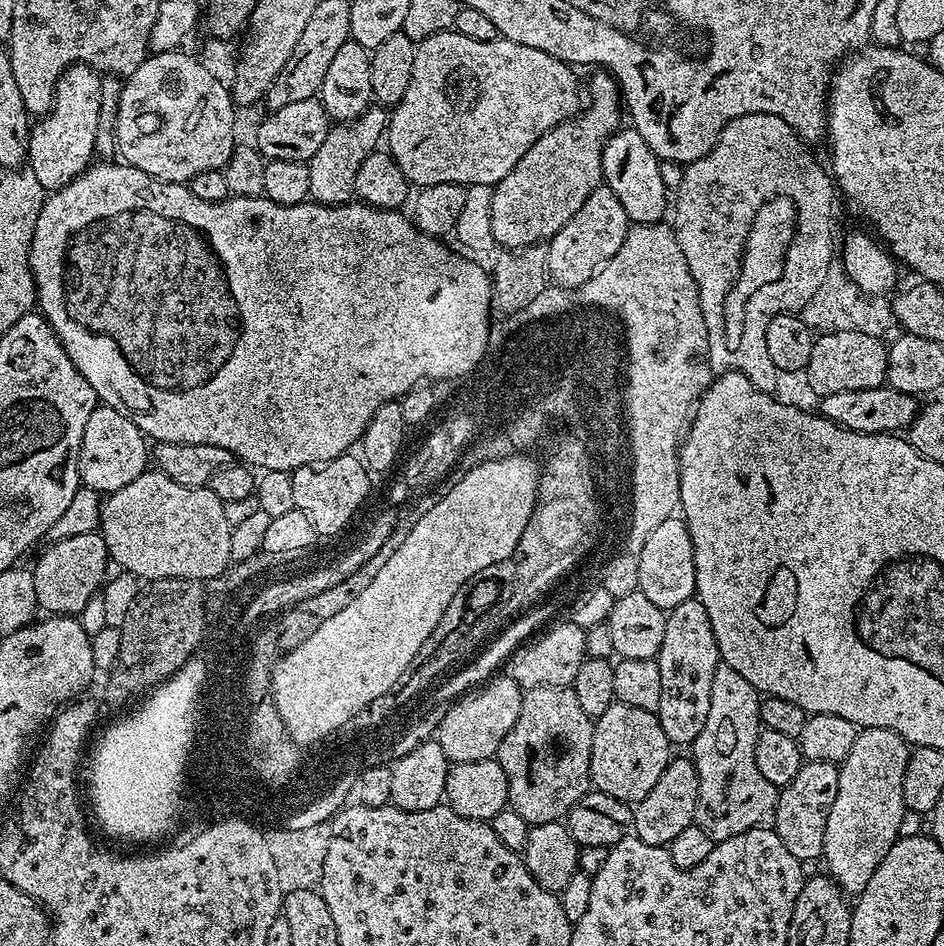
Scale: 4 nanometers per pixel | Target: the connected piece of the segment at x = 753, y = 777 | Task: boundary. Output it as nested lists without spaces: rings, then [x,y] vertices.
[[[755,711],[736,712],[728,717],[716,714],[709,724],[702,726],[702,734],[698,734],[698,738],[690,745],[696,773],[700,776],[694,822],[702,830],[706,830],[706,834],[710,834],[713,842],[734,838],[734,834],[742,834],[751,828],[771,825],[772,815],[776,812],[778,789],[770,782],[766,782],[766,778],[762,778],[761,772],[758,771],[758,762],[754,762],[753,741],[748,739],[736,740],[733,744],[712,744],[713,730],[745,732],[748,738],[752,738],[761,727]]]

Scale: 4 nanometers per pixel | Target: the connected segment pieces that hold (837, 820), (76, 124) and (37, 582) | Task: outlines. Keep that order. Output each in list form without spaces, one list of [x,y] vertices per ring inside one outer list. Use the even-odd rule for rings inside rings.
[[[860,728],[854,738],[854,747],[844,763],[839,765],[838,795],[834,798],[834,806],[830,806],[830,818],[826,818],[826,842],[822,864],[825,864],[827,875],[849,897],[855,898],[862,890],[866,890],[866,882],[878,870],[878,862],[886,858],[890,846],[899,840],[901,835],[898,825],[902,823],[905,812],[902,782],[906,778],[910,746],[894,730],[885,728]]]
[[[89,64],[70,65],[58,78],[51,112],[31,125],[26,164],[46,190],[64,188],[80,176],[97,155],[98,118],[102,106],[100,77],[101,73]]]
[[[99,531],[74,534],[74,538],[51,541],[49,548],[31,565],[36,603],[45,613],[76,616],[105,583],[106,564],[110,559],[106,542]]]

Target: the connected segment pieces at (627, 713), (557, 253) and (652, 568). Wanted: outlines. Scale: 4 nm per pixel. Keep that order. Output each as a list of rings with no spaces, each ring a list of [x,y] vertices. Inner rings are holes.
[[[613,702],[594,720],[594,746],[590,750],[591,787],[635,805],[646,798],[646,794],[654,790],[658,778],[662,778],[662,770],[666,770],[670,759],[668,751],[670,745],[657,713]]]
[[[607,186],[595,188],[589,194],[582,206],[547,241],[545,266],[547,279],[557,284],[556,288],[563,290],[581,286],[608,258],[617,253],[622,240],[627,234],[630,221],[626,210],[622,210],[622,202],[618,202],[618,194]]]
[[[673,514],[659,523],[645,539],[638,562],[638,591],[646,594],[654,606],[670,610],[696,595],[696,571],[694,570],[694,546],[683,519]]]

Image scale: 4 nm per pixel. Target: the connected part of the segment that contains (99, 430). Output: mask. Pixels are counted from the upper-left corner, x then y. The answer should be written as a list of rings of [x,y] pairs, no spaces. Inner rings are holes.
[[[97,406],[86,421],[80,447],[80,483],[101,494],[111,494],[130,486],[134,478],[146,471],[150,464],[150,444],[140,427],[119,408]]]

